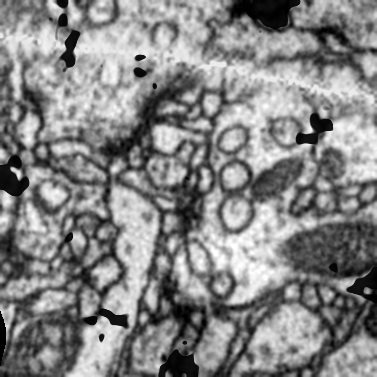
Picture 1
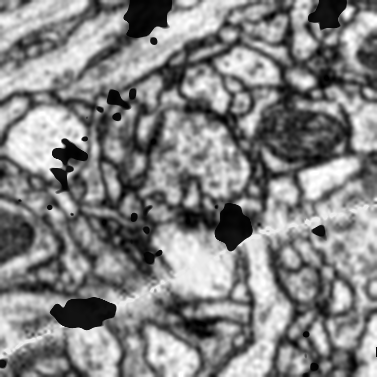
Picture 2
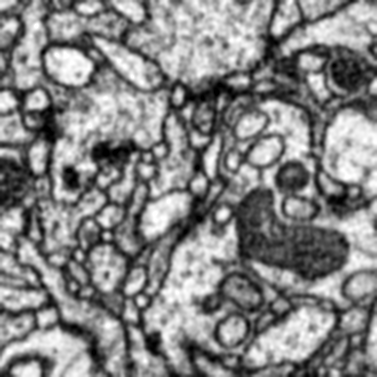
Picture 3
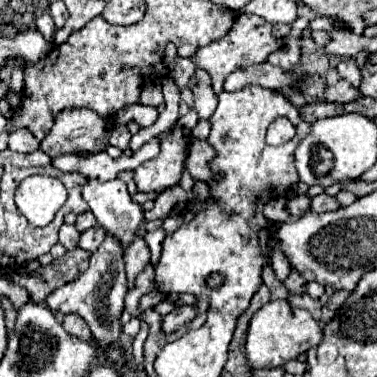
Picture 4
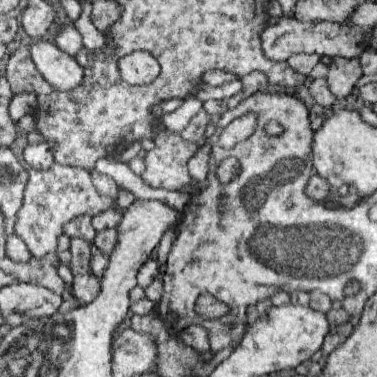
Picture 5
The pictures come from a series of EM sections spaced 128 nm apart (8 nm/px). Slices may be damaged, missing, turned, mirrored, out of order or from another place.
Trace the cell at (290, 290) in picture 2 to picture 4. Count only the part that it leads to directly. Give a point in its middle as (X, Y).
(63, 271)

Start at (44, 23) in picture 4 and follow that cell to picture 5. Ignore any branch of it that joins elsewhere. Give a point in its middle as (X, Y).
(68, 40)

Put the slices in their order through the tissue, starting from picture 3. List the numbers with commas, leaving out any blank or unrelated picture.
3, 5, 1, 4, 2

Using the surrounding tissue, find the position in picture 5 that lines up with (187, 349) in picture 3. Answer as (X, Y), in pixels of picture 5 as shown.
(187, 349)

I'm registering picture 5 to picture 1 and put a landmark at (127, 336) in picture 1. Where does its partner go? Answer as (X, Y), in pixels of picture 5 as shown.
(119, 335)

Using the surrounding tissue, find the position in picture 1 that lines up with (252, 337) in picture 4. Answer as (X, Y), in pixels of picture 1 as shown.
(260, 338)

